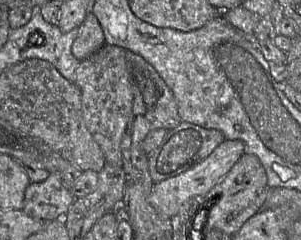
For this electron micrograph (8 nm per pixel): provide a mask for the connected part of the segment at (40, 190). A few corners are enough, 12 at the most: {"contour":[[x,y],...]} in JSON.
{"contour":[[59,173],[25,190],[22,211],[63,219],[76,197]]}

